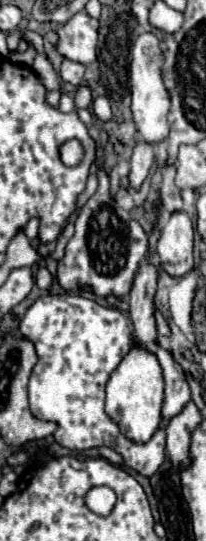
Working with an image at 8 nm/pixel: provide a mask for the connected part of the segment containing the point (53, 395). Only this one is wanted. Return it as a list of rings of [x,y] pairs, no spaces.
[[[48,294],[28,308],[18,330],[22,338],[34,344],[38,354],[28,386],[30,410],[38,420],[58,424],[54,440],[70,450],[108,446],[138,474],[148,478],[156,474],[166,460],[166,434],[158,430],[144,446],[128,442],[104,412],[108,378],[122,362],[122,354],[128,354],[132,348],[132,330],[126,316],[80,294]]]

